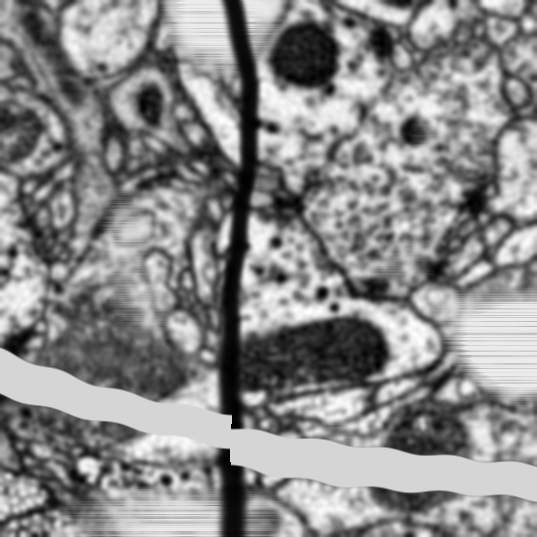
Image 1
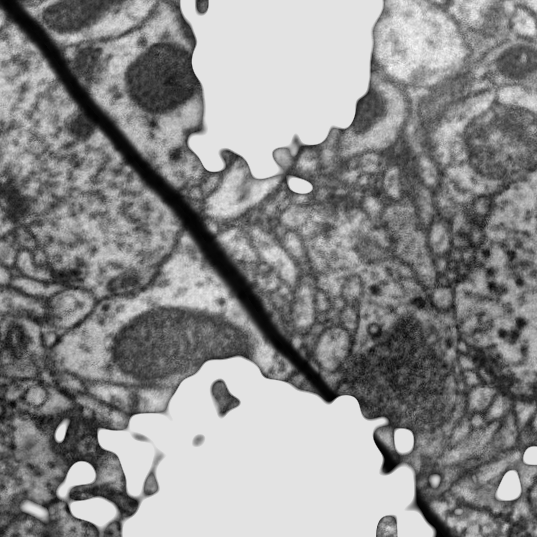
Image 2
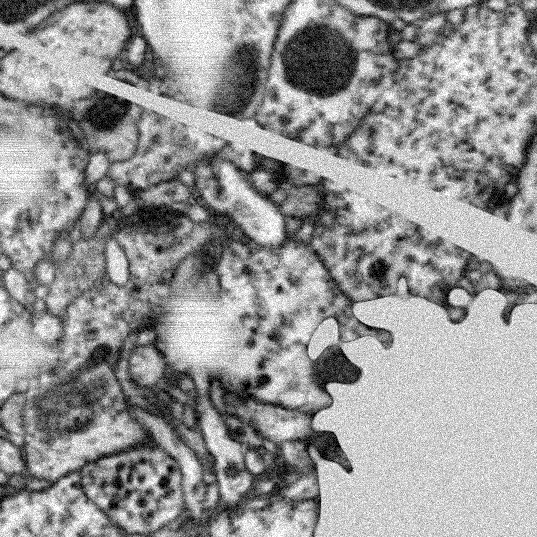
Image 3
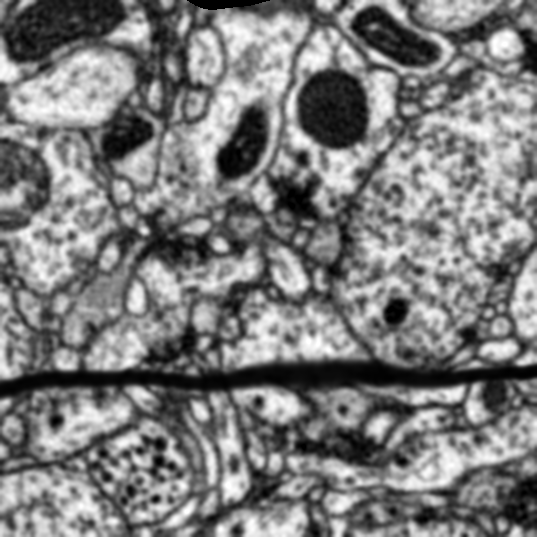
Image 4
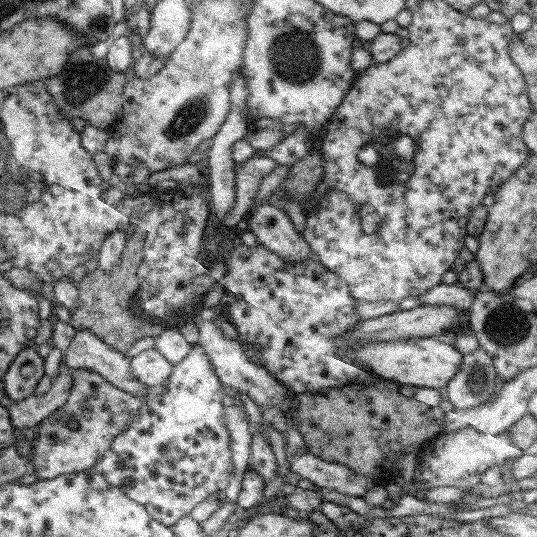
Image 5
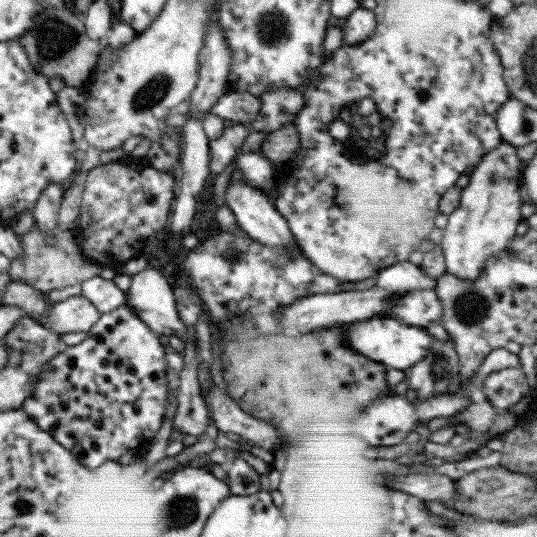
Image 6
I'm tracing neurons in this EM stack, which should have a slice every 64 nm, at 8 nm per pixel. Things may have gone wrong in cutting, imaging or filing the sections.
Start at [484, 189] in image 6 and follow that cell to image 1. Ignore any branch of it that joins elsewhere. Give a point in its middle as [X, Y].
[535, 153]

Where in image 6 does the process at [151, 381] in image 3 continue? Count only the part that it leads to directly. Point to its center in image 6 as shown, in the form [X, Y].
[76, 314]

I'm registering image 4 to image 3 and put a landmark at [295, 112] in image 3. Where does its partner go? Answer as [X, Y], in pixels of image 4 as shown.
[308, 164]

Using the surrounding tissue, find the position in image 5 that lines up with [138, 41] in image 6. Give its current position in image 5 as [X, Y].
[160, 76]

